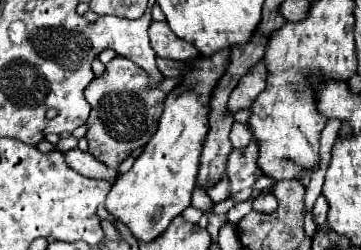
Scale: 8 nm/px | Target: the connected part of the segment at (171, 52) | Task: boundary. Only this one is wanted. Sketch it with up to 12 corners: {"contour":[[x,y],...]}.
{"contour":[[167,21],[149,27],[151,47],[159,57],[189,61],[199,53],[181,41]]}

